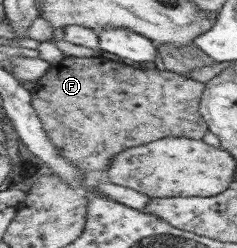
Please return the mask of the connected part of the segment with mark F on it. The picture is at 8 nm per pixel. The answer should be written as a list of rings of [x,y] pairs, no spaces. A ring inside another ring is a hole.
[[[105,55],[64,57],[60,62],[52,63],[45,77],[36,82],[32,104],[53,144],[66,159],[86,172],[101,170],[106,173],[114,158],[127,149],[172,136],[202,140],[210,130],[200,112],[206,86],[206,82],[195,81],[161,66],[135,68],[121,61],[109,60]]]

